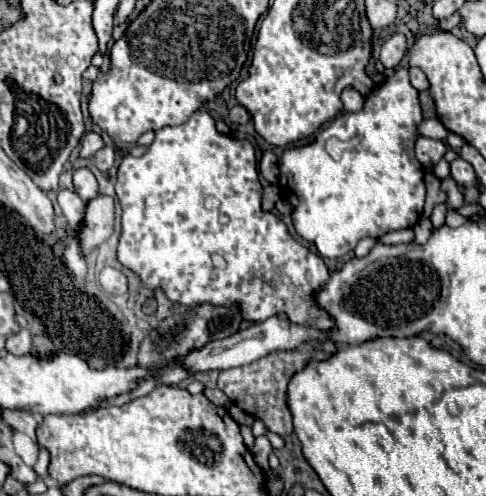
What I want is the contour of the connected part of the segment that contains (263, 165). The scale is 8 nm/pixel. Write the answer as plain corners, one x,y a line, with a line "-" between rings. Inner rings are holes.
266,152
260,160
260,172
268,182
278,182
278,160
272,152

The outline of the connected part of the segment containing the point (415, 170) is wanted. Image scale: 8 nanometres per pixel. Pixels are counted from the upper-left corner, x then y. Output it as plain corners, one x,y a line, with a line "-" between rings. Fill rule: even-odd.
400,66
396,72
386,78
372,94
366,98
366,106
360,114
340,114
328,126
322,128
314,138
314,142
288,148
280,160
280,190
292,204
292,220
296,232
312,242
322,258
338,258
356,248
362,238
376,238
392,230
412,228
422,216
424,208
424,166
414,156
414,140
416,126
422,122
422,108
418,90
410,84
408,68
-
330,136
344,138
360,138
358,146
346,150
342,160
332,160
324,148
324,140

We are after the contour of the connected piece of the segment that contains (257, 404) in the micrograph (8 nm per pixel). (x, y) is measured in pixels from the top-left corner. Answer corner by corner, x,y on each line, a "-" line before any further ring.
302,346
298,350
286,350
286,352
278,350
278,352
272,352
272,354
260,358
252,364
222,370
220,376
218,376
218,388
222,392
226,392
226,396
238,408
242,408
244,412
262,420
268,430
272,430
280,436
286,436
286,434
292,434
292,416
290,416
290,410
286,406
286,386
288,386
290,376
296,370
302,370
308,360
312,360
312,358
322,360
322,358
328,358
328,356
330,356
328,352
312,350
308,346

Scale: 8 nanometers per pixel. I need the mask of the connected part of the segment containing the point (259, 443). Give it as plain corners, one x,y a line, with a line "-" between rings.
260,436
260,438
256,438
256,444
254,444
254,448
252,448
252,456
254,456
254,462
262,468
262,470
268,470
270,466
268,466
268,454
272,452
272,446
270,446
270,442
268,442
268,438
266,436

